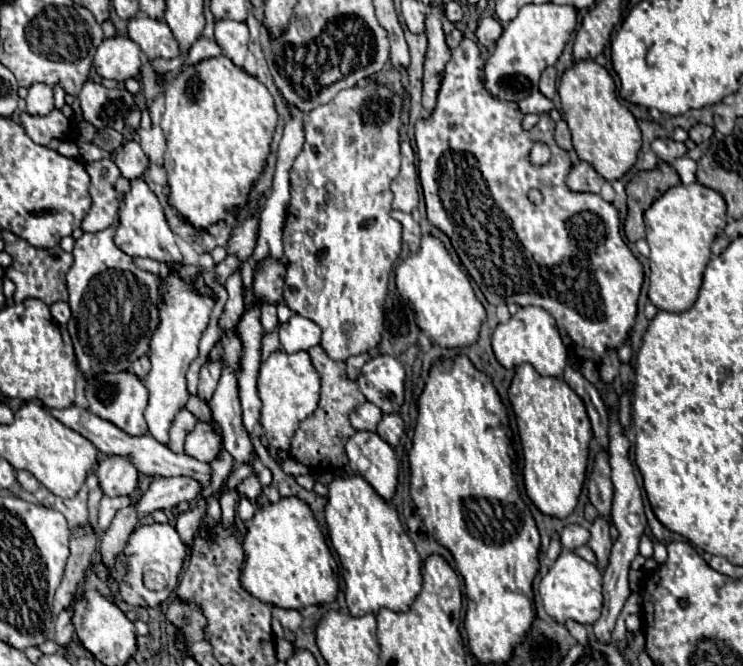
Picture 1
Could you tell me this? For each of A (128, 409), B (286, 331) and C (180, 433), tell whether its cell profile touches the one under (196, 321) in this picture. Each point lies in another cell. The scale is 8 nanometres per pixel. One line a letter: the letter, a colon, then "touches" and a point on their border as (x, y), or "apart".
A: touches (146, 405)
B: apart
C: touches (171, 424)

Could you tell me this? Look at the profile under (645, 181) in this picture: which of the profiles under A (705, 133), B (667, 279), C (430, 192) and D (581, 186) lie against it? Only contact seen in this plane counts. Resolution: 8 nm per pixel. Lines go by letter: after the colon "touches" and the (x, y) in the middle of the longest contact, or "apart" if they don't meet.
A: apart
B: touches (651, 204)
C: touches (624, 236)
D: apart

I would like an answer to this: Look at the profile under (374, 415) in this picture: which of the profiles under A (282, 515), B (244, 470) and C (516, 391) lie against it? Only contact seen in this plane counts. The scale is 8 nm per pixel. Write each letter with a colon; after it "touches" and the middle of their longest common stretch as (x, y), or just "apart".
A: apart
B: apart
C: apart

